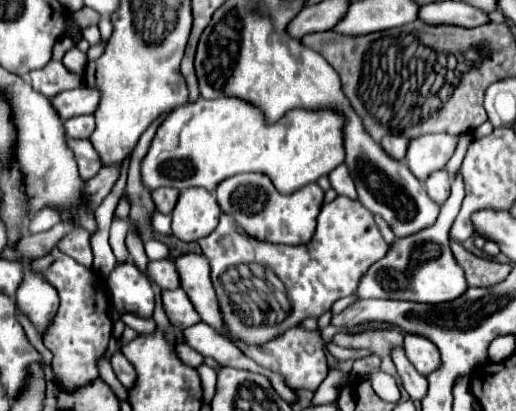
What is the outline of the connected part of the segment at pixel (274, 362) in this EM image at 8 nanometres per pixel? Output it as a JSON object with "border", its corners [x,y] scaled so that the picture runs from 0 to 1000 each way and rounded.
{"border":[[[585,791],[558,800],[554,810],[543,810],[539,825],[523,825],[512,839],[477,839],[461,825],[442,820],[477,869],[492,873],[504,893],[516,893],[531,908],[543,908],[554,927],[554,937],[562,937],[562,946],[597,946],[597,951],[612,951],[616,937],[628,927],[632,908],[636,908],[636,878],[632,878],[632,839],[620,820],[620,805],[597,805]]]}

